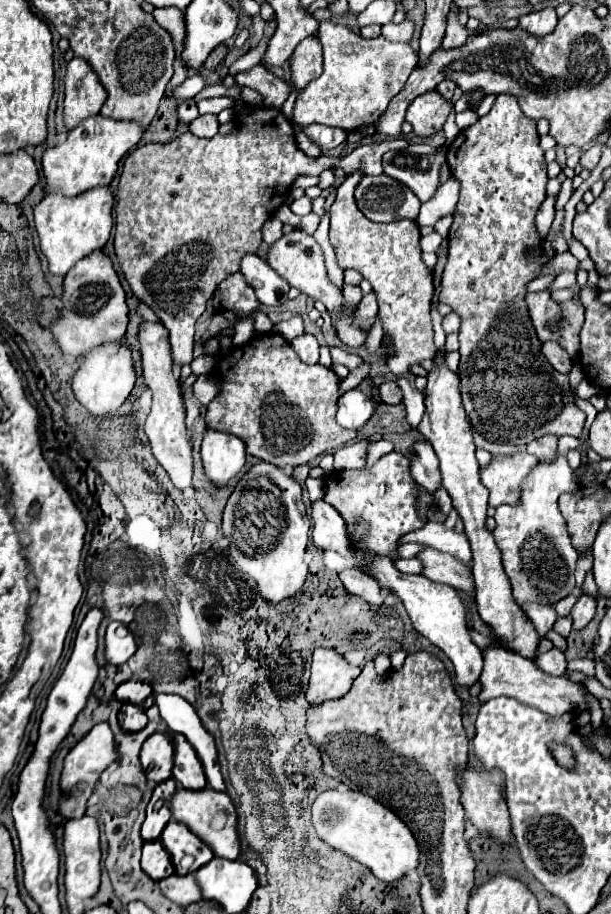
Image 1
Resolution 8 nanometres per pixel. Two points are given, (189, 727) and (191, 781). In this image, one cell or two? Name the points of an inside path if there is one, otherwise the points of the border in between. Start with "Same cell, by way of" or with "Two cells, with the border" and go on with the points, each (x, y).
Two cells, with the border (170, 733), (182, 734), (182, 737), (185, 737), (186, 741), (193, 746), (194, 753), (198, 754), (201, 761), (207, 785)

